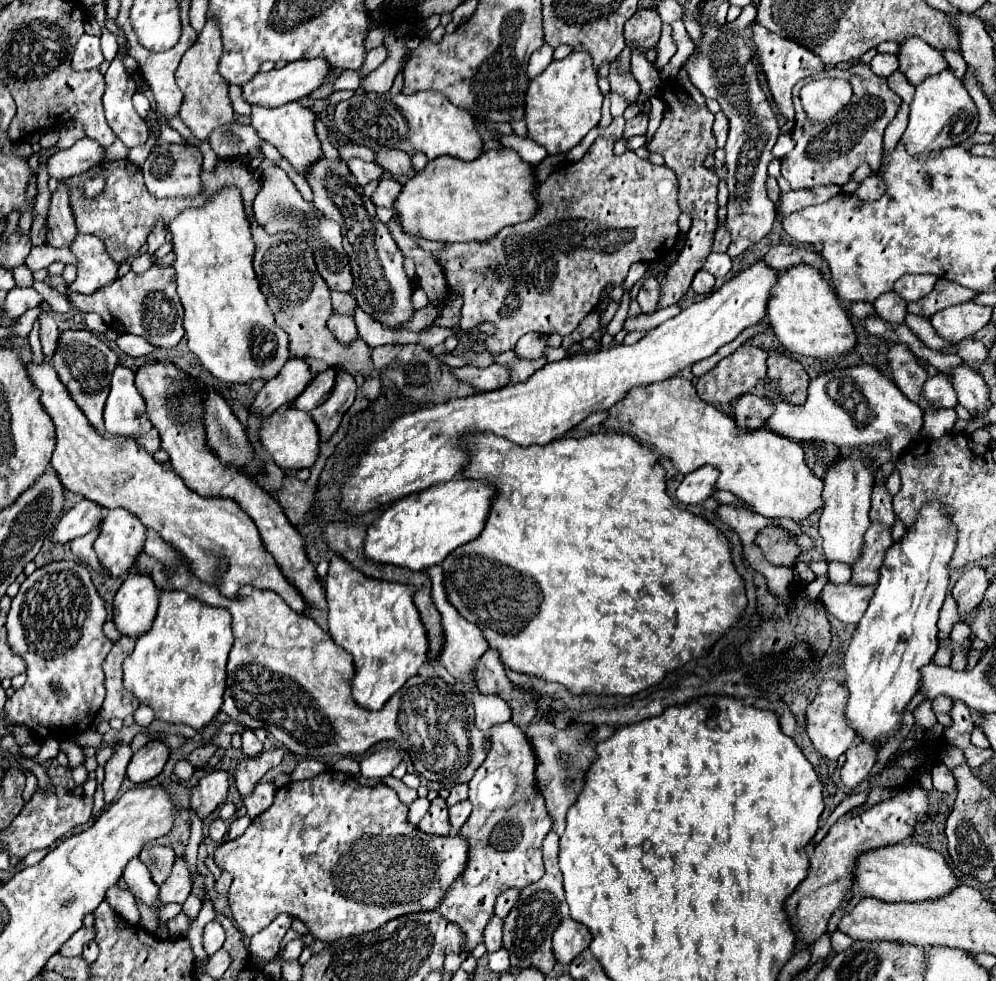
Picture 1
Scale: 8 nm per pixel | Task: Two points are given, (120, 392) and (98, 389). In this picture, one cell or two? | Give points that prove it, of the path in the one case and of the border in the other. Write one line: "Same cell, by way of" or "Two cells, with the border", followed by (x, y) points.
Two cells, with the border (112, 436), (105, 429), (103, 413), (105, 403), (108, 399), (109, 391), (111, 388), (111, 379), (113, 376), (113, 371), (119, 363)

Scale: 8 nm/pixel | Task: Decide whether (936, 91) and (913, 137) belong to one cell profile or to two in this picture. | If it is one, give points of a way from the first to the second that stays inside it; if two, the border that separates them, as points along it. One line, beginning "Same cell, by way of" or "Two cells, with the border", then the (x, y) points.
Same cell, by way of (928, 115)

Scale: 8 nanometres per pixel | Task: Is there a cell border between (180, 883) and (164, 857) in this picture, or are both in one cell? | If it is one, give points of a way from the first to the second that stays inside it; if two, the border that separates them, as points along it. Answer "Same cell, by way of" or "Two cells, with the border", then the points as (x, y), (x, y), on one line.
Two cells, with the border (159, 887), (160, 884), (165, 883), (166, 878), (168, 878), (168, 876), (170, 875), (172, 866), (174, 865), (174, 862), (176, 862), (177, 857)

